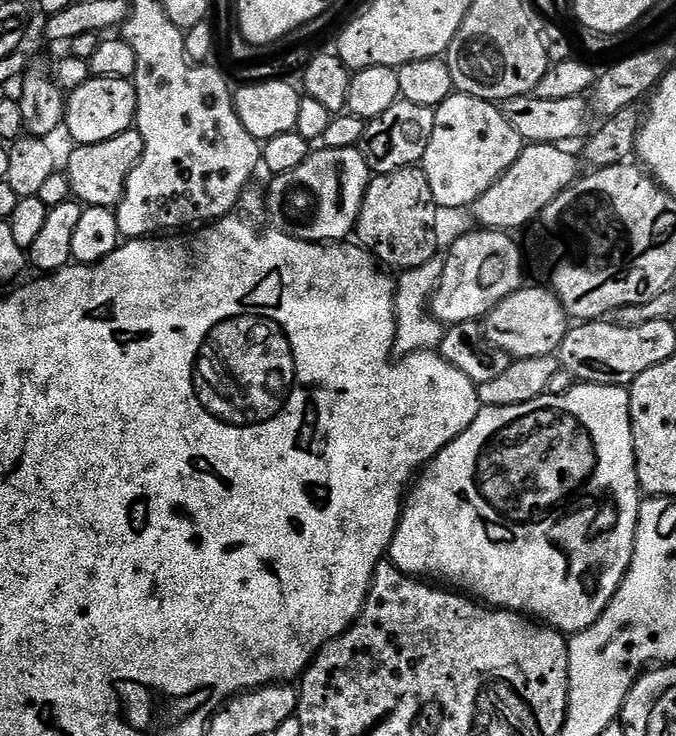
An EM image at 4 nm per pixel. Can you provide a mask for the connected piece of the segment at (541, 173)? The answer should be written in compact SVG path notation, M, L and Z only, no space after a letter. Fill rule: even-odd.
M529 143L526 147L523 148L523 150L520 151L520 157L516 159L514 162L514 166L510 166L510 170L506 170L499 178L498 182L494 182L494 186L490 186L490 190L486 190L486 194L482 194L482 198L478 198L476 200L476 203L474 205L474 220L477 225L479 225L480 228L494 228L497 230L516 230L512 228L520 228L523 226L523 224L528 224L537 219L539 217L540 212L542 210L546 210L546 206L550 202L554 202L554 198L558 198L558 194L562 194L564 191L566 191L567 188L570 187L570 185L575 184L577 180L580 179L582 175L582 169L580 169L581 161L578 159L576 161L576 156L572 152L567 152L567 147L564 146L557 146L554 144L533 144Z

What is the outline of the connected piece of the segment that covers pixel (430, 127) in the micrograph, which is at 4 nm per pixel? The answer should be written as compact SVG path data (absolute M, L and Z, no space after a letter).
M401 98L394 106L390 106L390 110L386 110L386 114L365 123L358 147L366 158L369 173L397 172L423 161L426 146L430 146L430 134L434 134L433 109L414 106L414 102Z

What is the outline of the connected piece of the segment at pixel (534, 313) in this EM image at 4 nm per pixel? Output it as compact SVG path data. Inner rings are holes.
M522 287L488 312L482 323L484 333L488 335L490 342L494 342L494 346L521 360L551 356L559 349L568 333L570 318L564 313L555 292L544 288Z

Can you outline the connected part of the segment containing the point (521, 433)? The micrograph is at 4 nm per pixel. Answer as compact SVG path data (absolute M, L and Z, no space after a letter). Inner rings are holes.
M583 382L575 386L577 388L572 388L569 392L560 392L557 396L541 395L520 405L506 405L504 408L502 406L481 407L480 413L474 418L474 422L470 422L466 431L458 434L458 438L454 438L454 442L450 442L433 460L428 461L426 467L419 473L415 481L416 489L414 484L403 505L400 525L396 527L392 539L391 563L409 576L455 586L479 598L485 605L535 618L547 627L555 628L561 634L575 634L594 626L594 622L598 622L598 618L614 598L618 586L624 581L624 575L627 574L632 561L642 493L636 477L636 455L632 445L628 388L618 384Z

